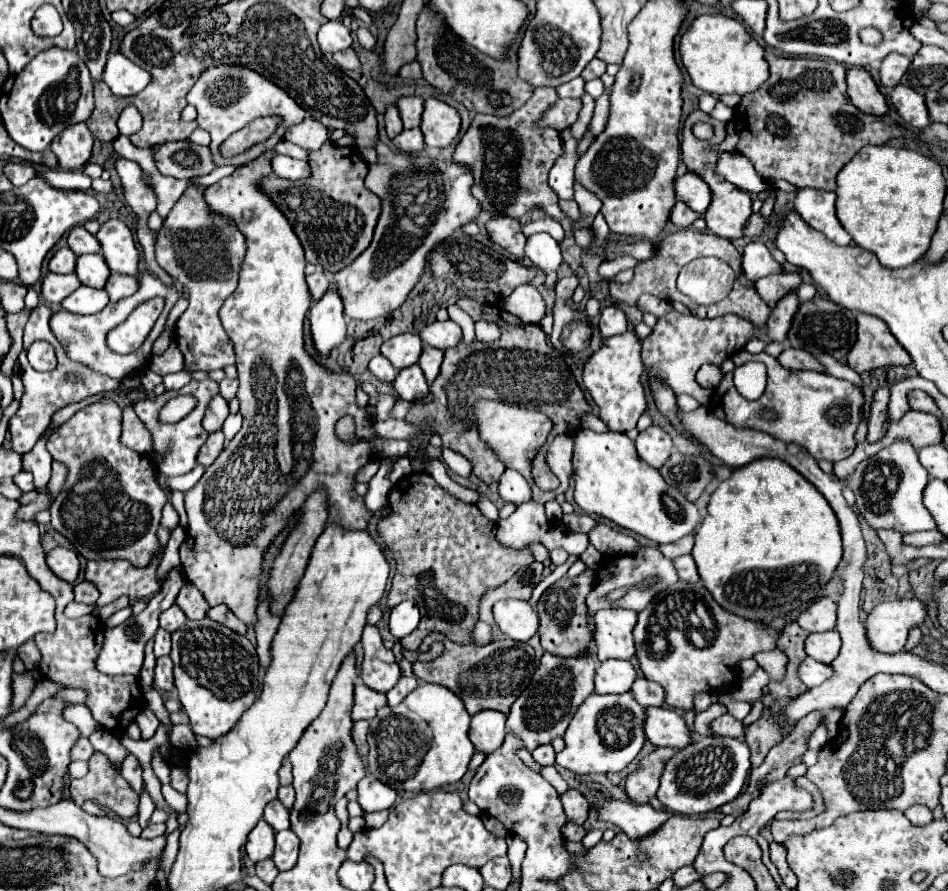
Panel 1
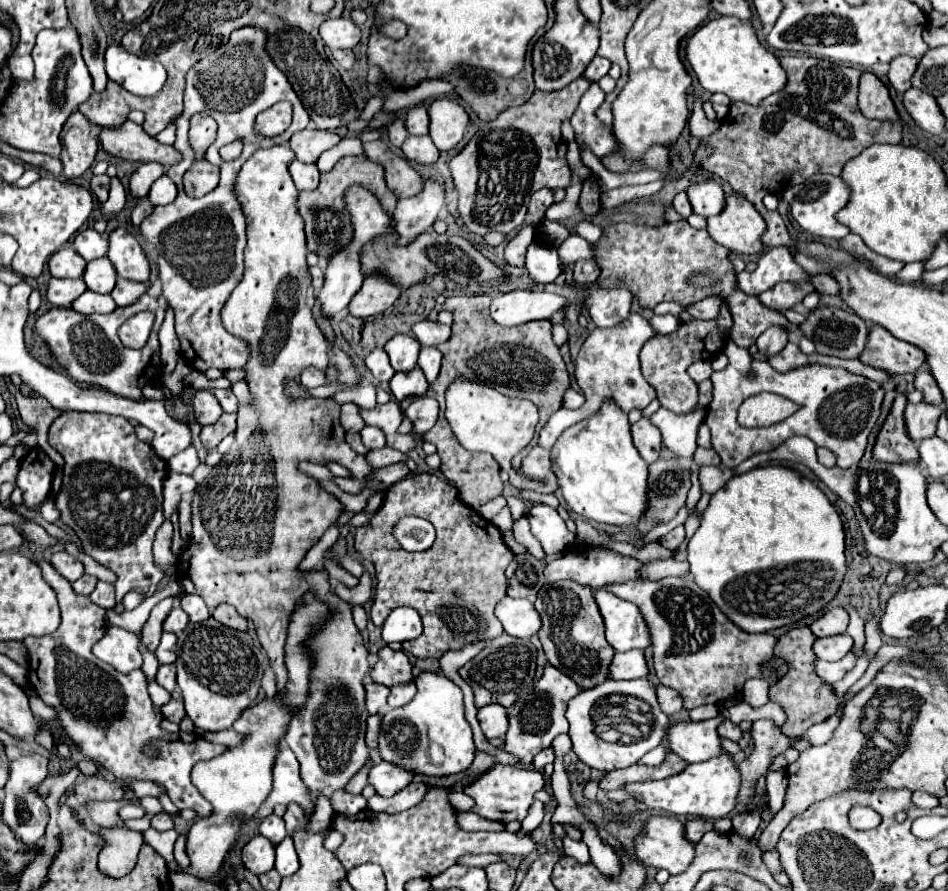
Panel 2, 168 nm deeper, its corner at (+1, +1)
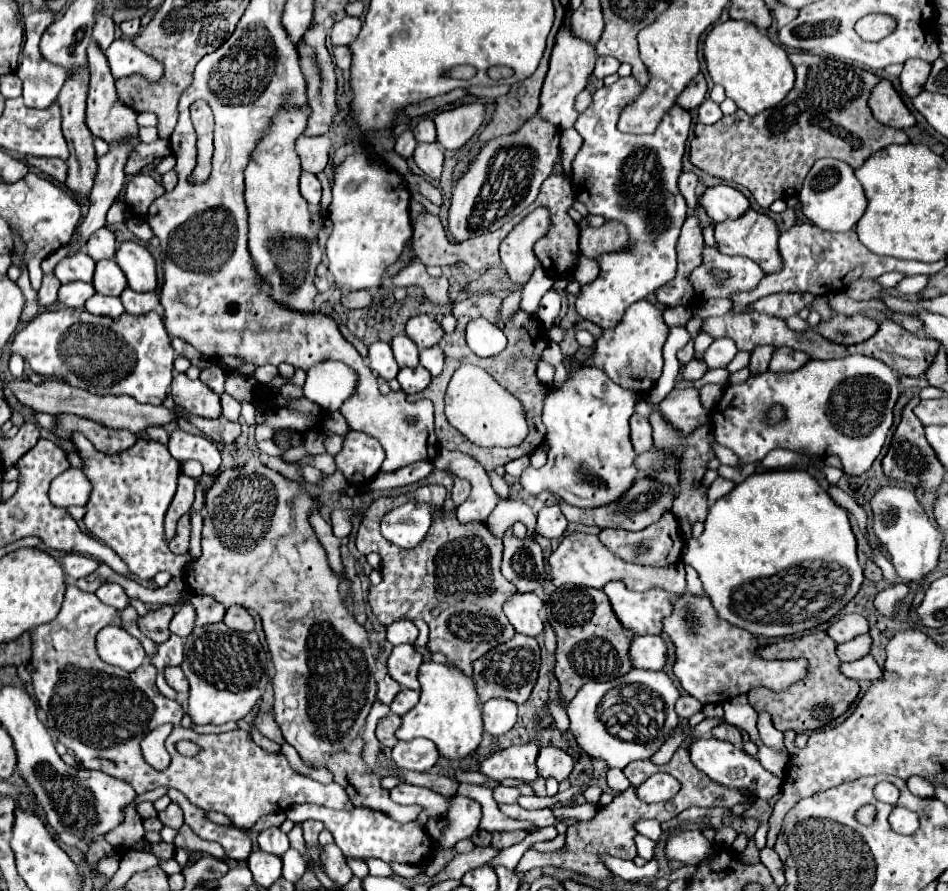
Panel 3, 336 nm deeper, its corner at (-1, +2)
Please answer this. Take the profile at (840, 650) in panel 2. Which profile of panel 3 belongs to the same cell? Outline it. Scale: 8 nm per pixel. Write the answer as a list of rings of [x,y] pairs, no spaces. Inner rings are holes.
[[[863,634],[851,642],[845,642],[845,644],[839,644],[837,646],[837,656],[841,658],[841,662],[853,662],[853,660],[859,660],[863,656],[869,654],[871,650],[871,636],[869,634]]]

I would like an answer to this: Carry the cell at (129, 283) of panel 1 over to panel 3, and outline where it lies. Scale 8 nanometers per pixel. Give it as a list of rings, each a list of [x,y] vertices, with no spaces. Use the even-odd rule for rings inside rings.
[[[127,288],[121,294],[121,302],[129,314],[139,316],[155,310],[159,306],[159,296],[155,292],[133,292],[131,288]]]

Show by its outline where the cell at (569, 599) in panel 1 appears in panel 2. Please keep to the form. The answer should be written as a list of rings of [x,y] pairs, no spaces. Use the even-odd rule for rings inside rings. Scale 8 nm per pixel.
[[[573,581],[551,583],[547,589],[539,591],[535,609],[543,621],[543,627],[537,635],[541,639],[547,661],[567,673],[583,689],[593,689],[603,683],[607,679],[607,669],[615,651],[605,641],[605,627],[593,599],[593,591]]]

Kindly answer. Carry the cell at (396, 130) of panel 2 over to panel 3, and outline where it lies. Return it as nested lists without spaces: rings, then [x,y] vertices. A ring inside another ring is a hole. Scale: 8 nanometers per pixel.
[[[411,130],[403,132],[401,136],[397,136],[397,144],[395,144],[395,152],[401,156],[401,158],[413,158],[413,152],[415,152],[415,136]]]

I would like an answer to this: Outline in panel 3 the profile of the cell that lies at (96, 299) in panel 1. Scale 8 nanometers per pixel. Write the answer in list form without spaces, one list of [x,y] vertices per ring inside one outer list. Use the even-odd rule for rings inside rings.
[[[101,294],[91,296],[87,300],[87,304],[85,304],[85,310],[95,314],[95,316],[109,316],[109,318],[119,318],[125,312],[125,308],[123,308],[119,298],[101,296]]]

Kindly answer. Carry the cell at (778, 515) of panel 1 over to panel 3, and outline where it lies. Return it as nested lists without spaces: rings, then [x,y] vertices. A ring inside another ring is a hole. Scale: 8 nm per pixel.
[[[771,470],[751,474],[709,508],[703,534],[697,540],[687,540],[683,548],[683,562],[697,570],[723,620],[753,636],[777,638],[813,630],[833,620],[857,596],[865,576],[855,548],[847,510],[837,506],[811,474],[805,470]]]

